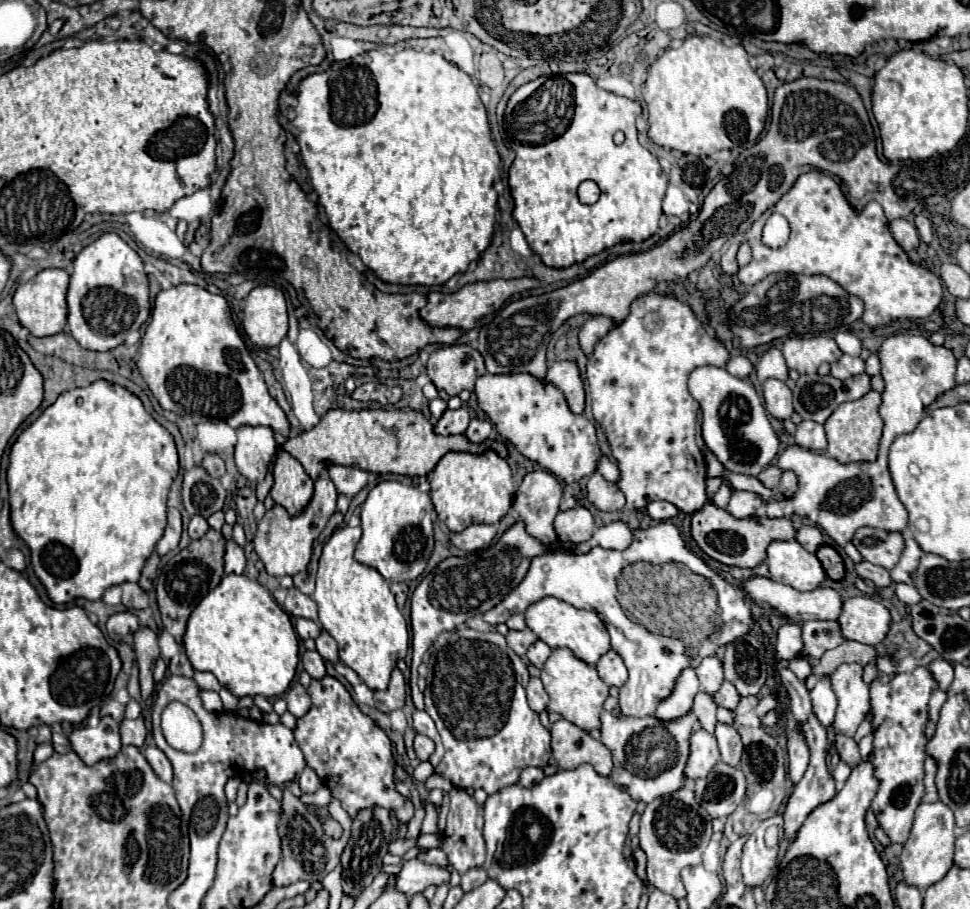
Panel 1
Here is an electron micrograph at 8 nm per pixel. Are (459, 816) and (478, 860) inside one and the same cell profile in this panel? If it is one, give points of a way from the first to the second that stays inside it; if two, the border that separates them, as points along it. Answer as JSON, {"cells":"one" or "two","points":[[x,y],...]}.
{"cells":"one","points":[[469,827],[482,854]]}

